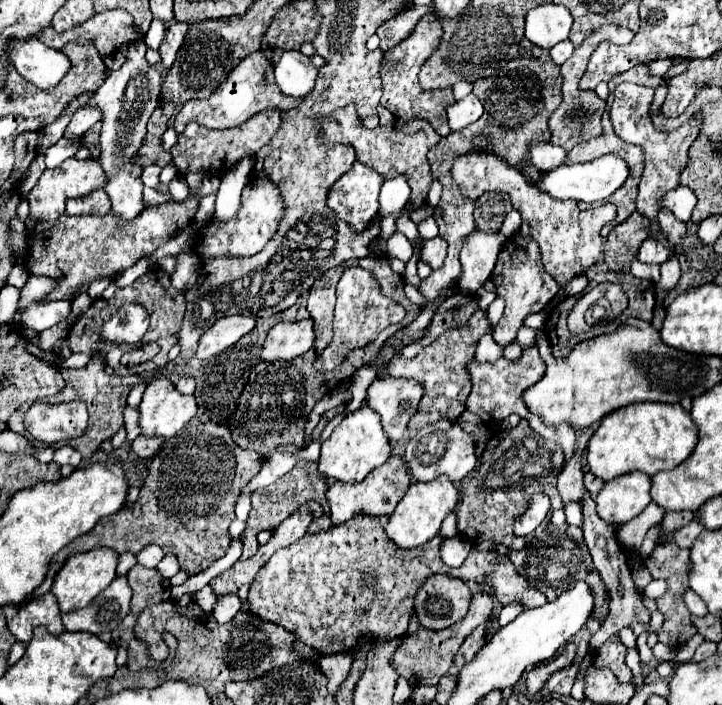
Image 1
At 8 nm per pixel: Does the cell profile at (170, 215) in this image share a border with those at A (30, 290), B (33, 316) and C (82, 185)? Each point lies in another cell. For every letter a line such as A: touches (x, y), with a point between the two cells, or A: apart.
A: touches (45, 276)
B: touches (57, 299)
C: touches (51, 227)

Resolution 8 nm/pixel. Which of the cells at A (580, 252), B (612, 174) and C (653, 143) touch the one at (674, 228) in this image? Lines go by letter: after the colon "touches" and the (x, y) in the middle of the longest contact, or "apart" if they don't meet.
A: apart
B: apart
C: touches (658, 222)

